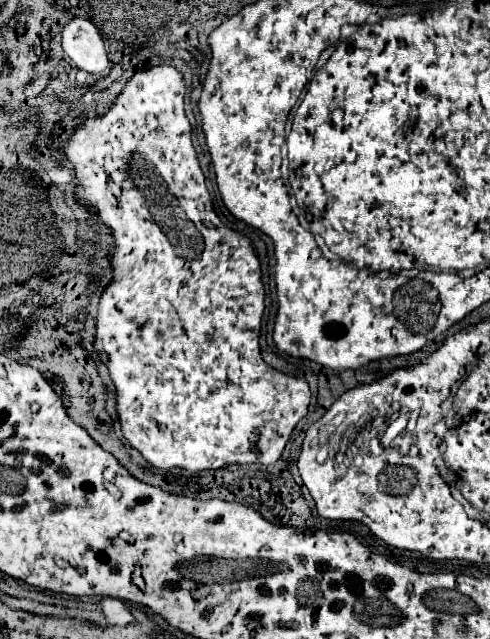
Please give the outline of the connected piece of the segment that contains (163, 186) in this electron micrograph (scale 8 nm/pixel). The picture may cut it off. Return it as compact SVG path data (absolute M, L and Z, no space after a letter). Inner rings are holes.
M154 66L142 72L136 72L124 92L118 96L114 106L106 116L96 120L86 120L80 126L68 144L68 160L76 166L76 176L82 182L76 188L76 198L80 204L92 206L96 214L114 230L116 246L112 248L112 270L114 282L100 296L98 320L96 320L96 352L102 362L110 370L110 378L116 384L116 408L122 424L124 438L156 468L184 468L188 472L216 470L226 464L274 464L296 424L306 416L310 404L310 388L302 378L290 378L270 366L260 356L258 334L260 334L260 318L264 312L264 288L260 282L260 262L250 246L250 242L226 228L212 208L210 194L206 190L204 174L200 170L198 158L194 156L192 146L192 126L184 114L184 94L186 86L182 82L182 74L172 66Z

